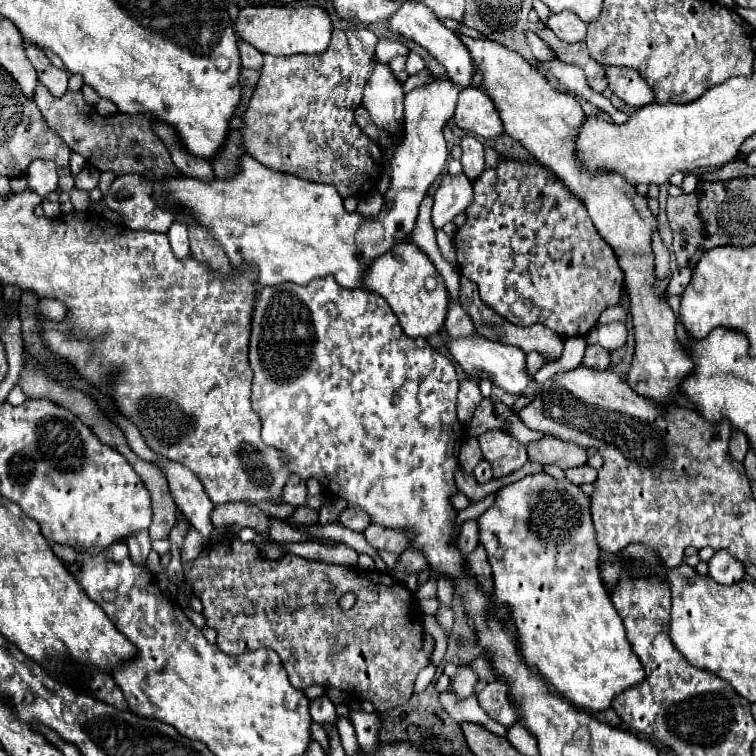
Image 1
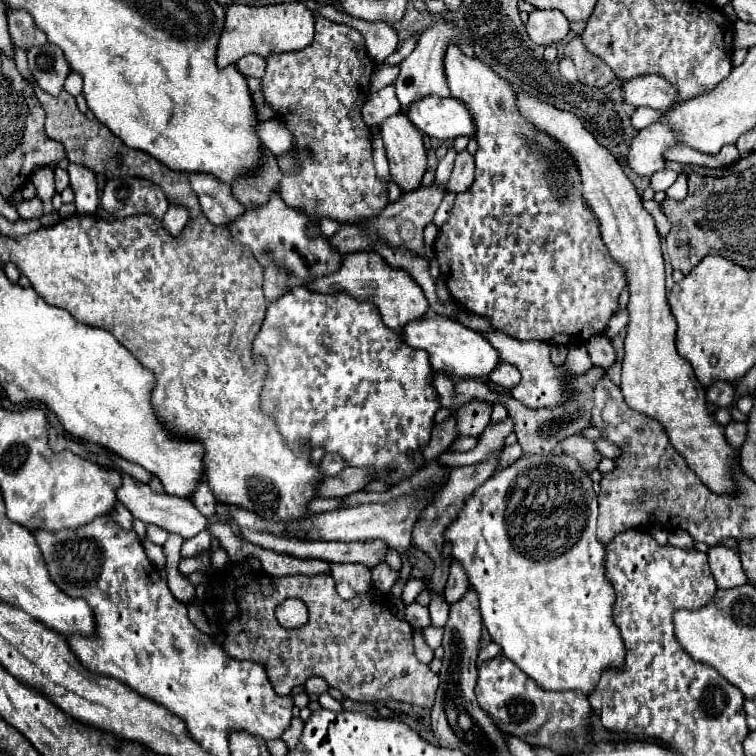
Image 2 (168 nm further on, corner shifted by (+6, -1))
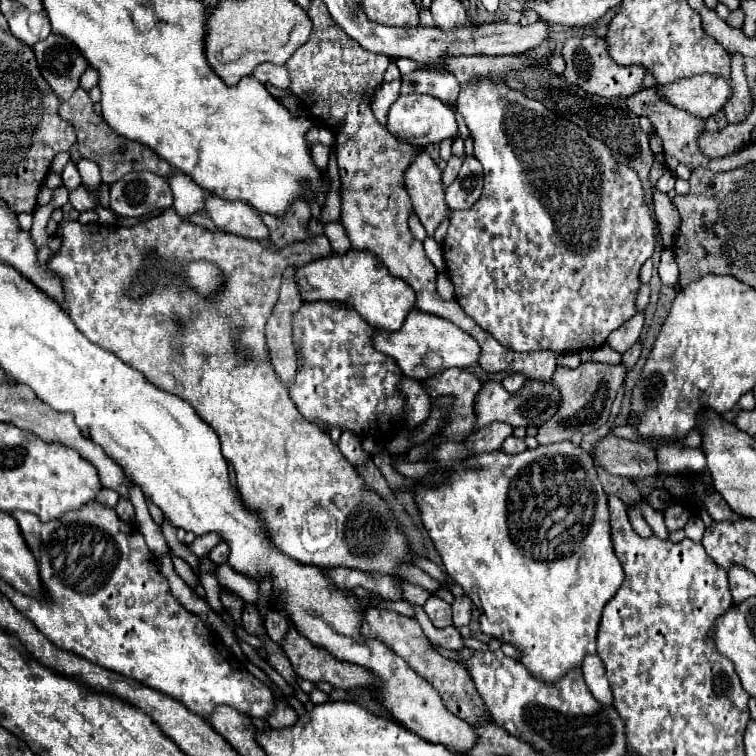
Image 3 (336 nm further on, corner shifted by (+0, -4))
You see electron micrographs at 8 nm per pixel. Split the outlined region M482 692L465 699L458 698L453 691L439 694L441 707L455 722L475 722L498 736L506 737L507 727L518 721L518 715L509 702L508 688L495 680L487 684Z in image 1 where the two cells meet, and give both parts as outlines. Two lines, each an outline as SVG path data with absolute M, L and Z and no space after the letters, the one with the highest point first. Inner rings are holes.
M499 680L487 685L477 696L480 707L496 723L505 727L512 726L518 721L518 715L509 702L507 685Z
M449 690L439 694L439 701L441 707L455 722L475 722L498 736L506 737L507 727L496 723L495 720L490 719L484 713L484 709L480 707L476 695L473 694L465 699L460 699L456 693Z

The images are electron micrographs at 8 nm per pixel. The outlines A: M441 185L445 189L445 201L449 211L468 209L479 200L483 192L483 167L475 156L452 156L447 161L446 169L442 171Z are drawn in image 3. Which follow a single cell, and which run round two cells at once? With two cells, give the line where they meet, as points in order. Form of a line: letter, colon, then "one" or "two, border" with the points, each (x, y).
A: two, border (463, 157), (457, 175), (444, 188)

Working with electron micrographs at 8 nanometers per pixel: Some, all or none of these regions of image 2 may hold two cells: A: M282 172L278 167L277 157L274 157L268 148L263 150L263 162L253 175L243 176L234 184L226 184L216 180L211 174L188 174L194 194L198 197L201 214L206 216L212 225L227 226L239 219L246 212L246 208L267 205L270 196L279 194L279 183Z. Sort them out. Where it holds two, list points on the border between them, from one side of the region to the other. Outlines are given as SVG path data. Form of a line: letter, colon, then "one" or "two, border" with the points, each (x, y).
A: two, border (231, 184), (231, 192), (245, 208)

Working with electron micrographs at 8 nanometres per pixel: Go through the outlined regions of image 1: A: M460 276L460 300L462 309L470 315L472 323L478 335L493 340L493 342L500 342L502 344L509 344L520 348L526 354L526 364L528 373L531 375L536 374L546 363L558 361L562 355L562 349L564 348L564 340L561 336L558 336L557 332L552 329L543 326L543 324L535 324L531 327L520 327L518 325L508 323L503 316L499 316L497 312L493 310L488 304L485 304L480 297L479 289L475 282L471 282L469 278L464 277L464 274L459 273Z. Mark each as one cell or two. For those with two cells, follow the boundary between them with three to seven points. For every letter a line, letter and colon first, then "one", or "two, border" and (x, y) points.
A: two, border (526, 354), (529, 351), (535, 350), (551, 360)

